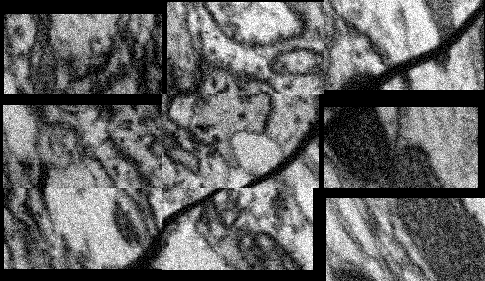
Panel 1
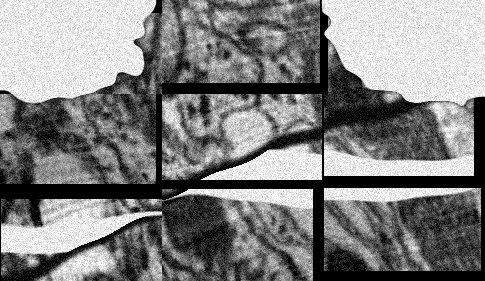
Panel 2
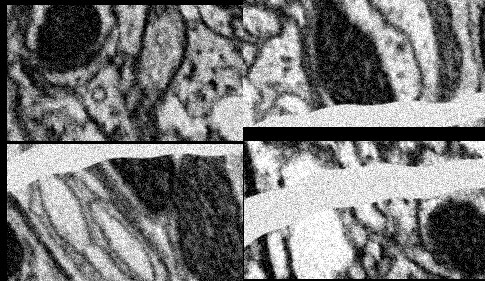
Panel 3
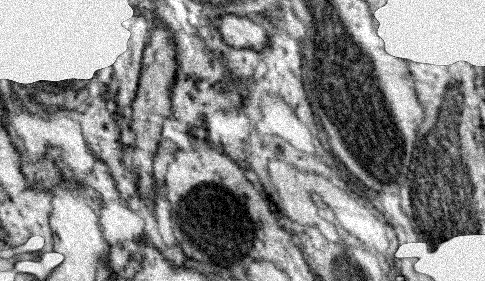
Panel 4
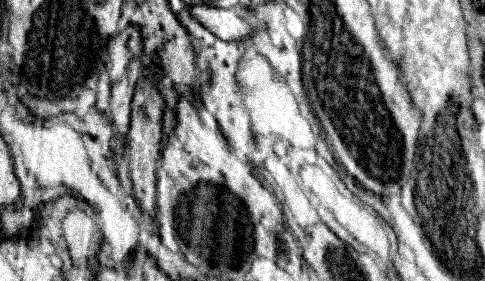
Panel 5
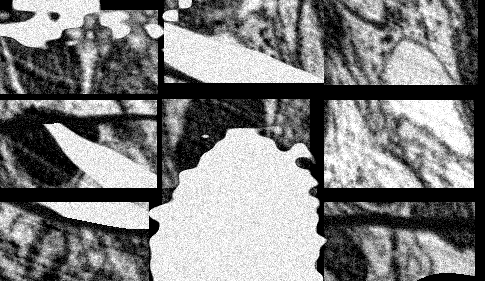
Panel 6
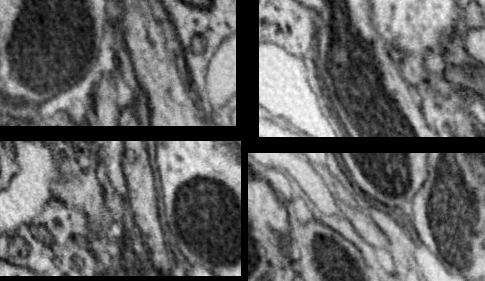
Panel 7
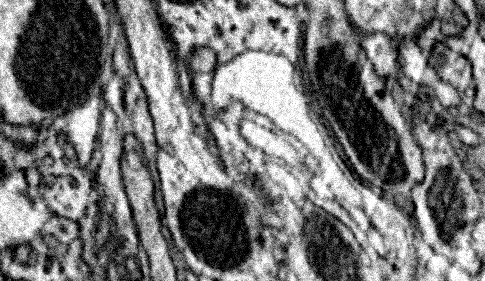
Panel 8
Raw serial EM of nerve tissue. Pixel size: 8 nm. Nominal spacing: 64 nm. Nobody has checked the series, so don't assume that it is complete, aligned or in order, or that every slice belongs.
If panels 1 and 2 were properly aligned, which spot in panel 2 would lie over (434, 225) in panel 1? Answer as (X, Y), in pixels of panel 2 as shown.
(435, 223)

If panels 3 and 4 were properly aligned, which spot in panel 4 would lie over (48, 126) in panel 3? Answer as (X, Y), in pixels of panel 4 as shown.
(45, 140)

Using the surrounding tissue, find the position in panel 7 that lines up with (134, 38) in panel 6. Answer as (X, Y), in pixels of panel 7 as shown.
(470, 116)

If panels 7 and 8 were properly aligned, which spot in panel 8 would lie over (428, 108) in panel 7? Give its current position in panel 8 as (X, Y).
(412, 112)

